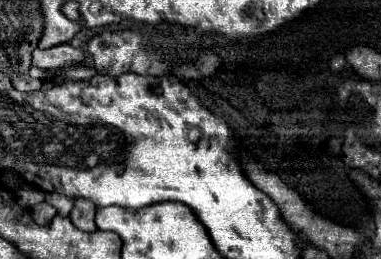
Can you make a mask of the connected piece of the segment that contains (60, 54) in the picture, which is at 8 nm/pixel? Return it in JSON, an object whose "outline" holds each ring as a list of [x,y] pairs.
{"outline":[[[59,44],[47,50],[35,48],[33,50],[33,60],[31,66],[37,66],[41,70],[49,70],[49,68],[65,68],[71,64],[77,64],[84,60],[84,51],[81,48],[73,48],[71,44]]]}

